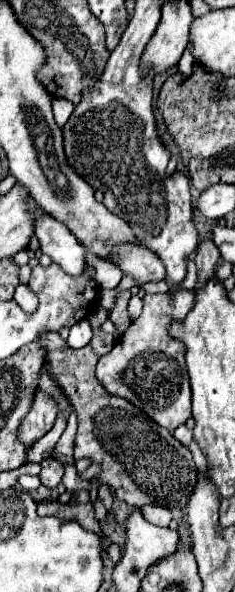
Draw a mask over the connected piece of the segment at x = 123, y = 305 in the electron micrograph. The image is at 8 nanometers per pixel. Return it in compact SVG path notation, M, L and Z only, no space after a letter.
M131 291L119 293L119 295L115 297L115 305L113 305L111 313L109 313L109 319L113 321L113 325L115 325L117 331L121 331L121 333L123 333L123 331L127 329L127 325L131 323L129 313L127 313L127 301L129 301L129 297L131 297Z

